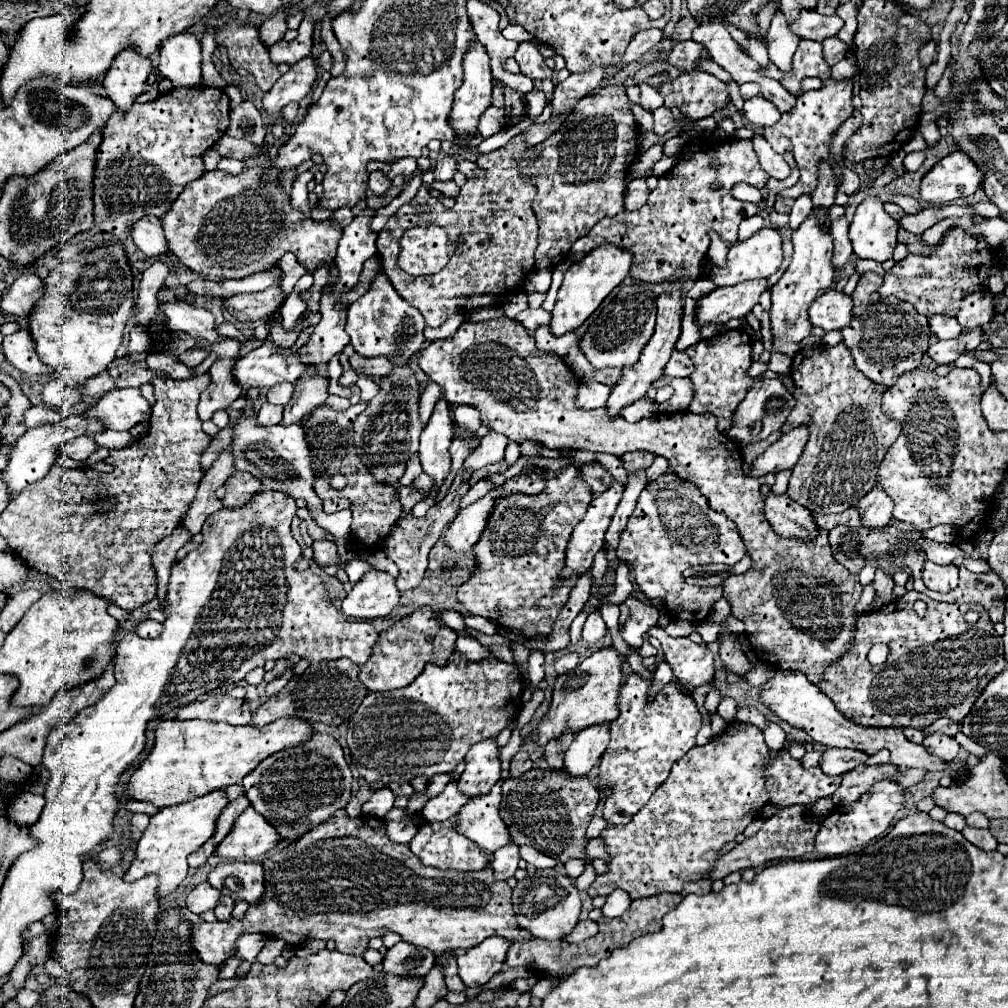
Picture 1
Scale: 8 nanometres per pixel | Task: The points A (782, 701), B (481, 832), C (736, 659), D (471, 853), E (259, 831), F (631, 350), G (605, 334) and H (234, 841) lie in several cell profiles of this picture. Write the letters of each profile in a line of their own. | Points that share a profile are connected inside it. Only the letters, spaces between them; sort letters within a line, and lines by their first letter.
A
B
C
D
E H
F G

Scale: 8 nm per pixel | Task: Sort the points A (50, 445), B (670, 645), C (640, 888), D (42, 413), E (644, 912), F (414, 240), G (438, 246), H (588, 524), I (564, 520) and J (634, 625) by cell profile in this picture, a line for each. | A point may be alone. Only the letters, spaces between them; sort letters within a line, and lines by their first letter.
A
B
C
D
E
F G
H
I
J

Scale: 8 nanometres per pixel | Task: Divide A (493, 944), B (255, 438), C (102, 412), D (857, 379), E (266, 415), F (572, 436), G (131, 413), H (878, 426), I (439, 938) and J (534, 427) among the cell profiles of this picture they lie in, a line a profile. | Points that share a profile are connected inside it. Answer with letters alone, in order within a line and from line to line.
A
B
C G
D H
E
F J
I

